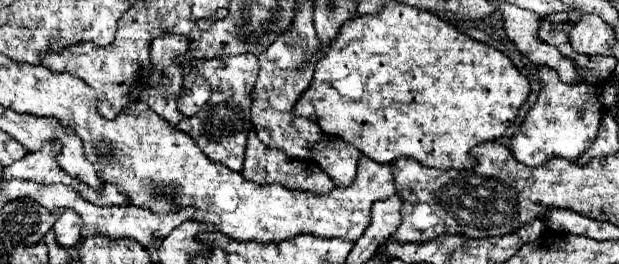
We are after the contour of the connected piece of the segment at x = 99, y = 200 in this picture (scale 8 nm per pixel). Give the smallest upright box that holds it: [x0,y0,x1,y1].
[79,184,129,206]

